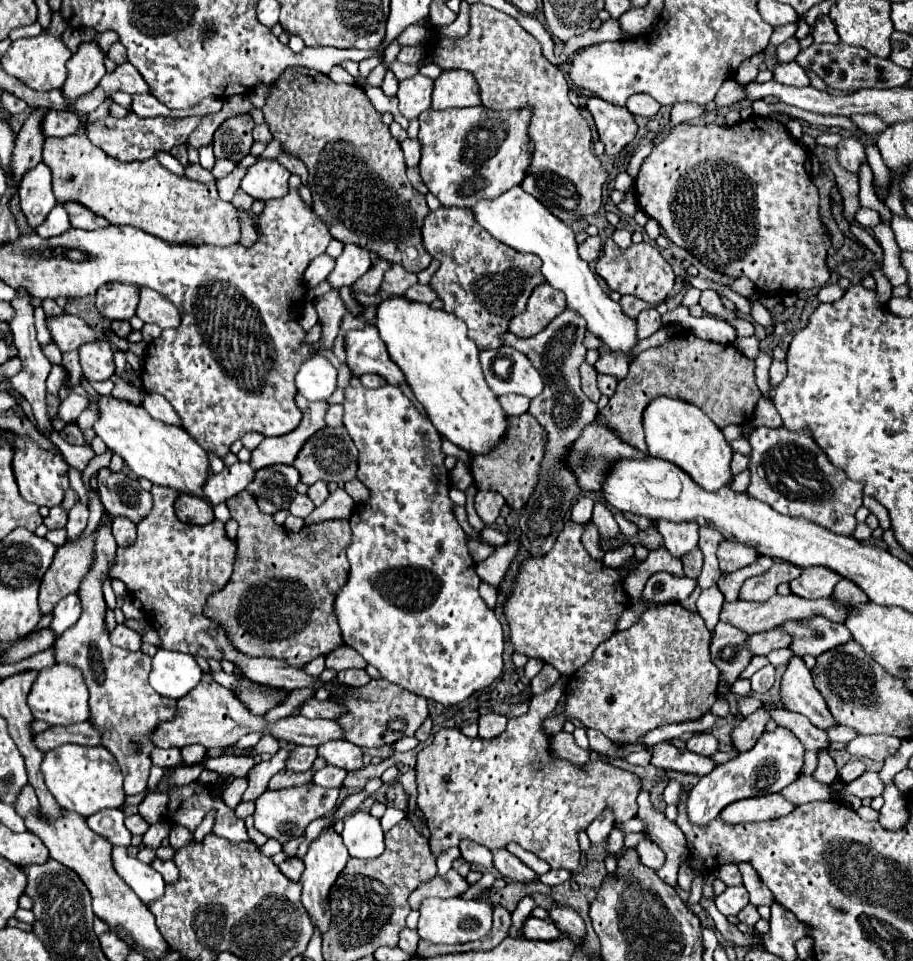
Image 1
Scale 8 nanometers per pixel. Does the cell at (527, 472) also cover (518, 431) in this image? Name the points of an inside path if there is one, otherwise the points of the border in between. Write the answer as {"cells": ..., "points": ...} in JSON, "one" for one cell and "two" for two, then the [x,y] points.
{"cells":"one","points":[[526,451]]}

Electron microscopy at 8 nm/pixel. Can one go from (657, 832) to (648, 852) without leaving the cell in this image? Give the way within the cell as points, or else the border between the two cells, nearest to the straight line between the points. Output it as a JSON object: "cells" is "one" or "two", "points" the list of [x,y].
{"cells":"two","points":[[647,839],[657,843],[659,848],[664,850],[666,854],[665,864],[656,871]]}

